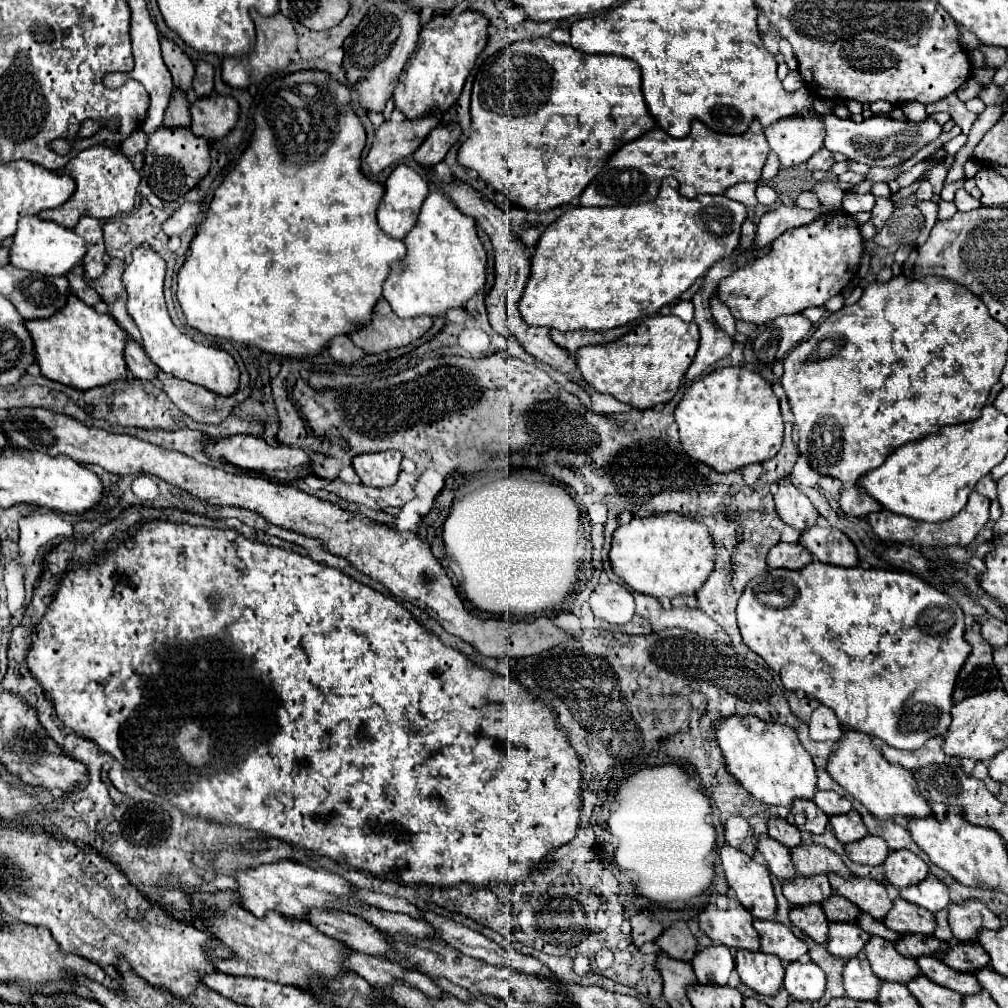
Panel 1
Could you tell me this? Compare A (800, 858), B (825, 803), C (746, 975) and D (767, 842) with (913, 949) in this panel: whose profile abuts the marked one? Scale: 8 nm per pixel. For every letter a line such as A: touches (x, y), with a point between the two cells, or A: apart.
A: apart
B: apart
C: apart
D: apart

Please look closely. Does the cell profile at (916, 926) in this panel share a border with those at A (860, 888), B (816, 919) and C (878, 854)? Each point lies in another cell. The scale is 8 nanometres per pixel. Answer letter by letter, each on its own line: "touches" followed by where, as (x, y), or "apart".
A: touches (888, 911)
B: apart
C: apart

